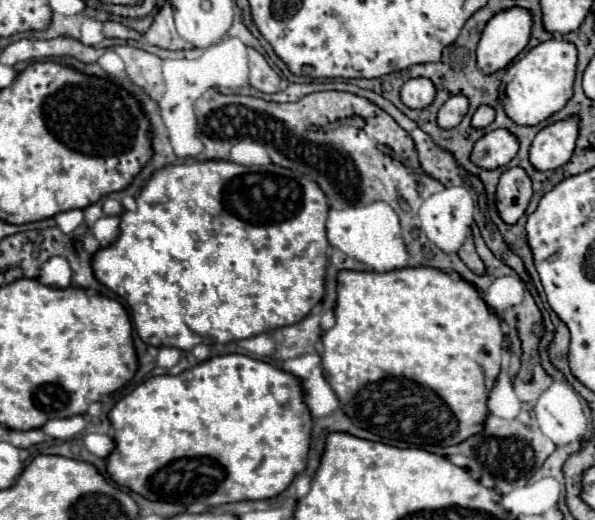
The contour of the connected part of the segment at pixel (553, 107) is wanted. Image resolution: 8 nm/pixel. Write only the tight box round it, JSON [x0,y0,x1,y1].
[501,39,577,125]

